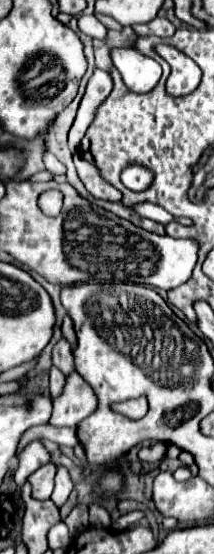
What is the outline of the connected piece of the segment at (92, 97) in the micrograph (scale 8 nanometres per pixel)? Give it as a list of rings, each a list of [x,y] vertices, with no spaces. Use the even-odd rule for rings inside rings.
[[[95,69],[95,73],[91,75],[89,83],[87,83],[87,89],[85,89],[85,95],[81,99],[81,105],[79,105],[79,111],[77,111],[77,117],[75,117],[75,123],[69,131],[69,149],[75,151],[85,135],[85,131],[89,129],[89,125],[93,123],[95,115],[97,115],[97,109],[99,105],[105,101],[105,97],[109,97],[109,91],[113,87],[113,79],[107,71],[101,71],[101,69]]]

